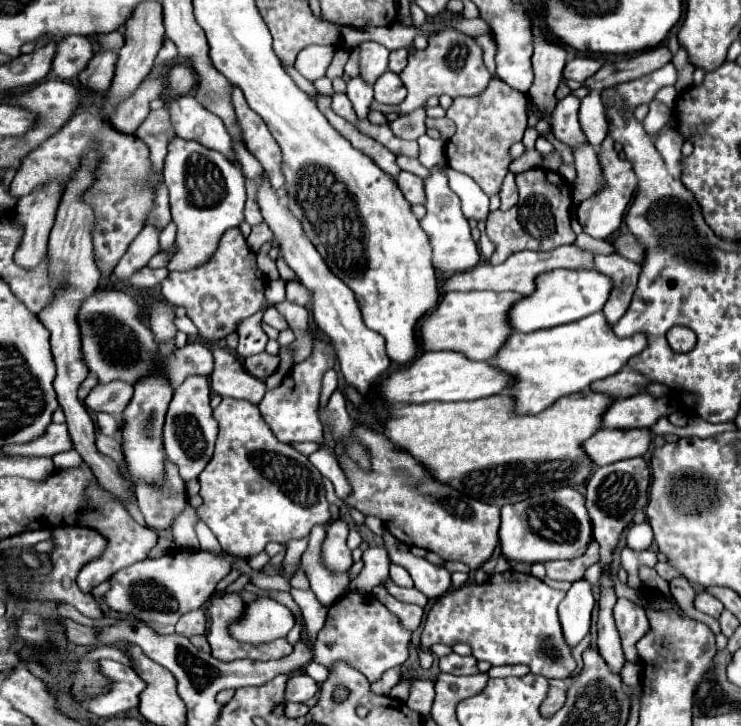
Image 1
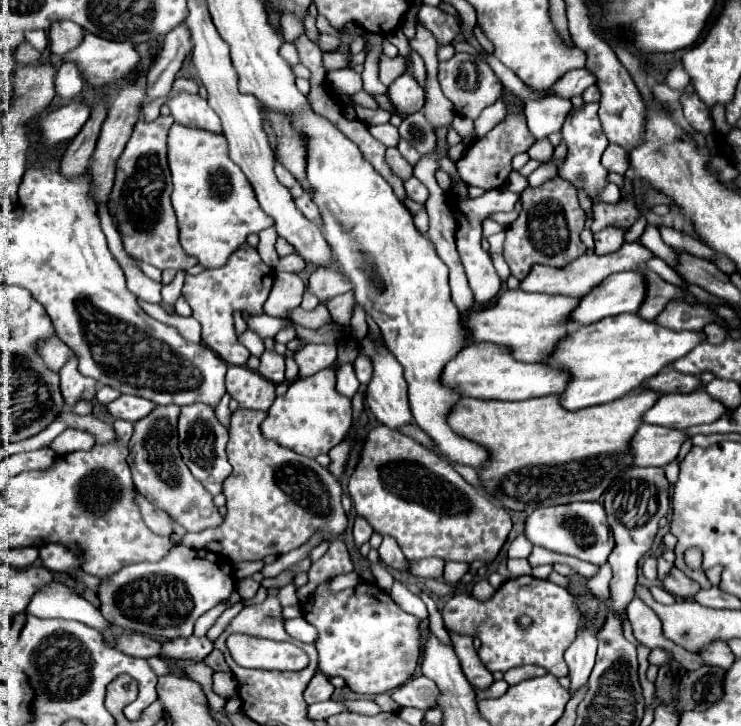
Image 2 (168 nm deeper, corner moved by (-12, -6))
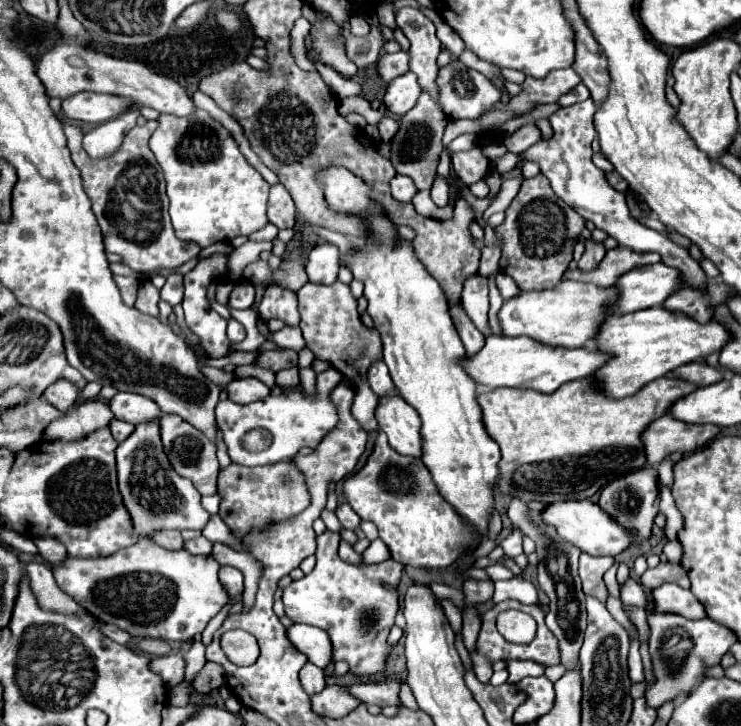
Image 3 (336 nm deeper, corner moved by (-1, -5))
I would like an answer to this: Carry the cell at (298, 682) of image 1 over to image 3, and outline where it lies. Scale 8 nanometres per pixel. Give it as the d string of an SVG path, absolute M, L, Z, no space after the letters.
M307 663L307 665L301 669L299 681L301 681L303 691L305 691L309 697L315 695L315 693L319 693L321 689L325 689L325 673L323 673L319 667L315 667L313 663Z

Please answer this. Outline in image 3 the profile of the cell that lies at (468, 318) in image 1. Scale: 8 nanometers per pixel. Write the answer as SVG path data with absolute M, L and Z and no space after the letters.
M561 281L553 289L543 289L537 293L521 291L517 297L503 301L497 317L501 323L501 335L505 337L529 337L551 347L579 349L593 341L599 323L605 317L605 307L613 303L617 291L613 287L601 289L597 285L585 285L577 281Z

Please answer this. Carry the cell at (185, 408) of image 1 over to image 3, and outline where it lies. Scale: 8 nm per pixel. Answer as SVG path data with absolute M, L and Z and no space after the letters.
M171 413L163 415L159 419L159 425L161 425L163 447L165 447L165 453L167 453L169 461L173 463L173 469L181 477L191 479L201 495L215 495L217 493L217 473L219 473L215 443L209 441L209 437L205 437L205 433L201 433L197 427L189 425L185 419L181 419L177 415L171 415Z

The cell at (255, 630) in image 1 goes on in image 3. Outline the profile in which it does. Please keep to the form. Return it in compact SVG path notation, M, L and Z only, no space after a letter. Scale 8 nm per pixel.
M293 623L287 627L287 639L307 655L307 659L325 669L331 663L331 641L323 629L305 623Z

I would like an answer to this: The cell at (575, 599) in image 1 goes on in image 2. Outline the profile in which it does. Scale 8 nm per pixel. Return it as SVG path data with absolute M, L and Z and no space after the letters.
M588 628L588 630L580 630L578 638L570 644L570 648L566 650L566 664L570 668L570 694L574 694L576 690L584 688L588 684L588 676L594 668L596 662L596 634Z

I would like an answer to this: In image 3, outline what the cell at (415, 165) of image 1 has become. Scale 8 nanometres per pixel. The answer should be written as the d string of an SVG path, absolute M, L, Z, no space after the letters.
M383 117L381 121L379 121L379 133L381 133L381 141L383 143L391 143L391 139L395 137L395 133L397 133L397 121L395 119L391 119L391 117Z

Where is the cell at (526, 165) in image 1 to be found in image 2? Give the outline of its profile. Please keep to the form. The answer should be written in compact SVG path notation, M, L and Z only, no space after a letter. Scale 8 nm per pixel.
M516 170L510 174L510 180L508 180L508 184L506 184L506 188L510 190L510 192L516 192L516 194L522 194L522 190L528 186L528 180L524 178L524 176L520 176Z

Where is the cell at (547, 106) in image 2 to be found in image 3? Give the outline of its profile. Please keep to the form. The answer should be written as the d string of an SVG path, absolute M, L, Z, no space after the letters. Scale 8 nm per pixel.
M525 123L523 127L519 127L513 135L509 135L503 143L507 145L507 149L511 153L523 153L527 151L531 145L535 145L541 139L541 131L535 123Z

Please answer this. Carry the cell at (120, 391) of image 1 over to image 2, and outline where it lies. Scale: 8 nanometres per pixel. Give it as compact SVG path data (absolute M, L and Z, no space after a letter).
M120 396L118 400L108 404L108 410L114 418L122 418L128 422L138 422L140 418L148 416L156 408L154 402L148 402L144 398L134 398L134 396Z

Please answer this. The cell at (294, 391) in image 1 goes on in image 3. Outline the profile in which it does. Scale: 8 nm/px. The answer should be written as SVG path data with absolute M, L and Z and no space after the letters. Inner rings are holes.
M328 369L317 375L313 395L307 395L301 389L283 389L283 393L277 397L269 395L249 405L237 405L229 399L219 401L215 415L217 415L217 425L223 429L223 437L225 437L225 445L229 449L231 461L247 465L247 467L257 467L257 465L293 459L303 447L315 449L323 441L323 437L329 433L329 429L335 429L339 421L337 409L331 401L331 391L337 387L339 381L341 381L341 373L336 369ZM253 429L267 429L273 435L273 441L265 451L257 453L257 451L247 451L243 447L241 439L245 437L245 433Z

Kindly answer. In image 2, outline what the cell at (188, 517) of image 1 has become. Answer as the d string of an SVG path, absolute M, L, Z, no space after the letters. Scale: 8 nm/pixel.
M156 406L156 410L148 414L148 418L136 422L134 436L128 444L130 454L126 462L132 470L132 478L138 492L148 502L168 512L188 532L202 532L210 526L220 526L224 518L220 516L212 494L190 474L188 466L182 462L182 456L178 452L178 434L176 434L178 414L180 414L178 406Z

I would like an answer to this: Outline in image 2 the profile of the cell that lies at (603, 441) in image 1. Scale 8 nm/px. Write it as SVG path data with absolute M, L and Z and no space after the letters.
M656 424L640 426L630 442L634 466L666 466L674 462L686 438L686 430L674 430Z

